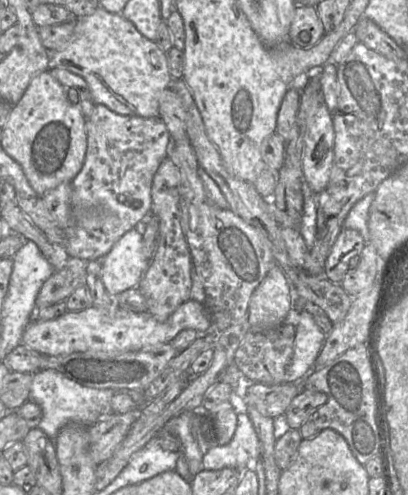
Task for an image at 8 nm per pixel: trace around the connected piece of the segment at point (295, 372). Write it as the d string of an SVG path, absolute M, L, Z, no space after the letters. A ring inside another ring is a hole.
M306 311L300 312L295 330L293 356L285 373L285 382L304 380L302 378L313 369L326 338L312 315Z

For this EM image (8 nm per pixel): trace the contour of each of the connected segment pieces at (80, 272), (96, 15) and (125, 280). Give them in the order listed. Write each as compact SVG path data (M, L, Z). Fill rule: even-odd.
M68 258L63 268L43 283L35 301L36 310L65 301L84 280L84 264L80 259Z
M99 6L92 14L80 17L73 16L72 19L75 21L75 26L70 41L64 50L55 51L49 54L49 68L63 68L80 75L89 86L93 102L95 104L104 105L115 113L144 118L159 116L159 95L163 89L170 87L170 82L172 80L168 69L166 53L162 51L154 41L144 37L129 20L122 16L121 13L110 13Z
M141 227L127 231L100 260L102 282L112 297L136 288L150 263L143 252Z

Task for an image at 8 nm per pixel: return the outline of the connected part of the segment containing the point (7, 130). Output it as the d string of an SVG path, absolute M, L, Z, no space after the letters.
M48 69L33 77L22 98L12 106L3 127L1 145L20 164L37 194L43 195L64 182L71 182L81 170L87 150L85 119L67 100L64 86Z

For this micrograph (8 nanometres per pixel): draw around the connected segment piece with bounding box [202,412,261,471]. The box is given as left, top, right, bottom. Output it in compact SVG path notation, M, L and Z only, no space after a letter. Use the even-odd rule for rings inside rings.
M246 413L237 414L234 435L226 445L214 444L204 452L202 468L217 471L224 468L248 469L248 464L258 460L261 447L258 436Z

